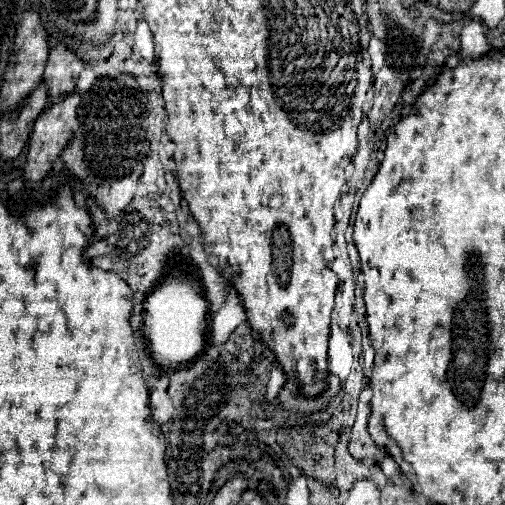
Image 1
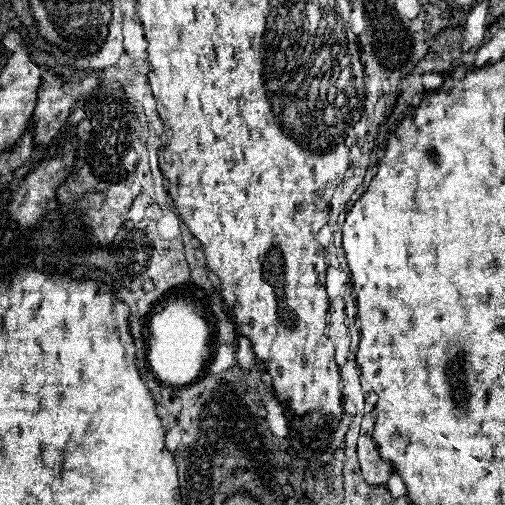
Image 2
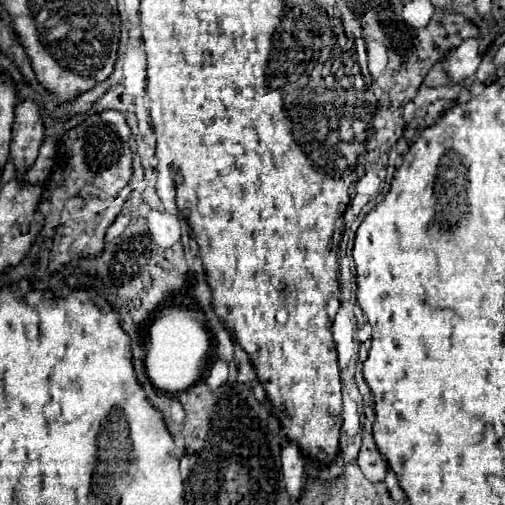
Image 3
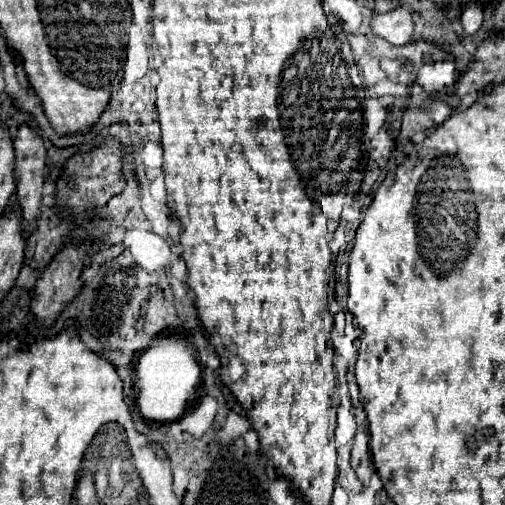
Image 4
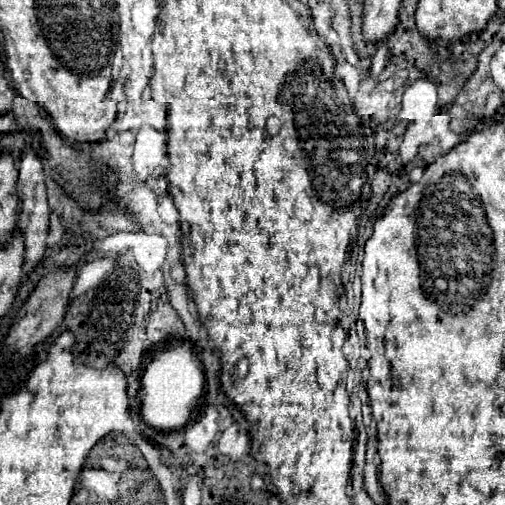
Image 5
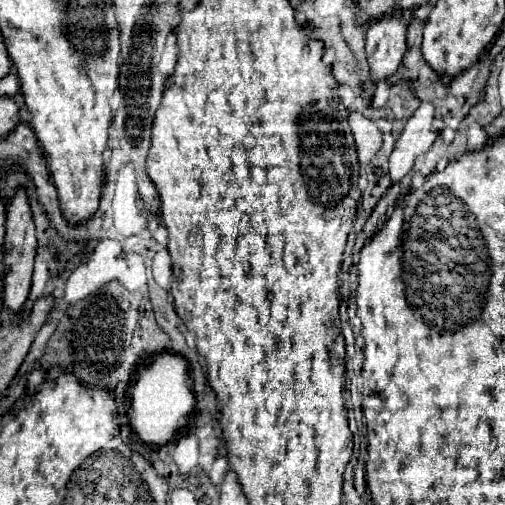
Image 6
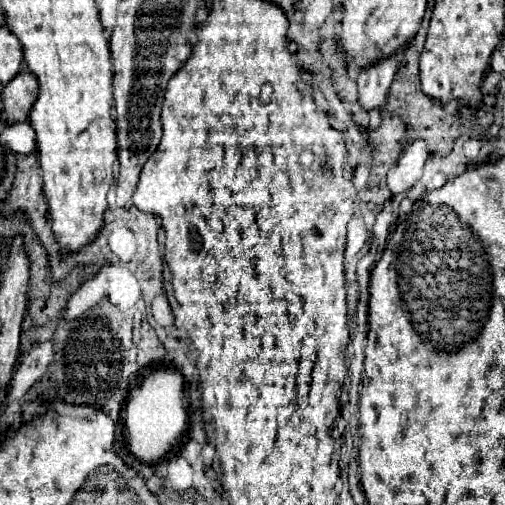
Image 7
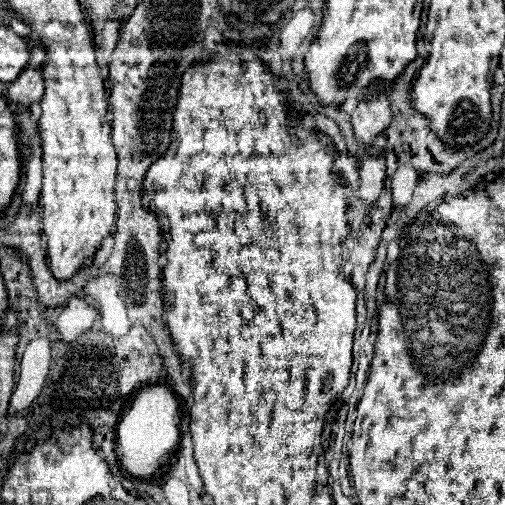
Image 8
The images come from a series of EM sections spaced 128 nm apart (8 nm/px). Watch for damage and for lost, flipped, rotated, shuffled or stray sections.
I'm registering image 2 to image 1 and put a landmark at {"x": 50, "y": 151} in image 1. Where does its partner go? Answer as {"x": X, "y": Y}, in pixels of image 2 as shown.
{"x": 56, "y": 157}

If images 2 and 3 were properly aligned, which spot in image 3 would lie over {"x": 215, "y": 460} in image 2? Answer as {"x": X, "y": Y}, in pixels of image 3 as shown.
{"x": 216, "y": 449}

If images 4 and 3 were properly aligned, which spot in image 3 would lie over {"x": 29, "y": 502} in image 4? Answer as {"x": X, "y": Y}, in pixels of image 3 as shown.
{"x": 35, "y": 488}

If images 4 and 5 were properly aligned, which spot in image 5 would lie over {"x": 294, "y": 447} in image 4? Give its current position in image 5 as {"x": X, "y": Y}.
{"x": 301, "y": 438}

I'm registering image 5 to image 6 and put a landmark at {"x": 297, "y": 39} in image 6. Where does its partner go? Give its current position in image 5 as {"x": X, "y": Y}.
{"x": 289, "y": 39}

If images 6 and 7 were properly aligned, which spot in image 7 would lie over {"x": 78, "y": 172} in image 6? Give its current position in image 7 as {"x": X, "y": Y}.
{"x": 78, "y": 172}

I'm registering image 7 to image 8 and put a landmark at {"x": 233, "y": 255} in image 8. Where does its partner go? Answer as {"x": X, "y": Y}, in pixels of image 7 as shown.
{"x": 233, "y": 255}

